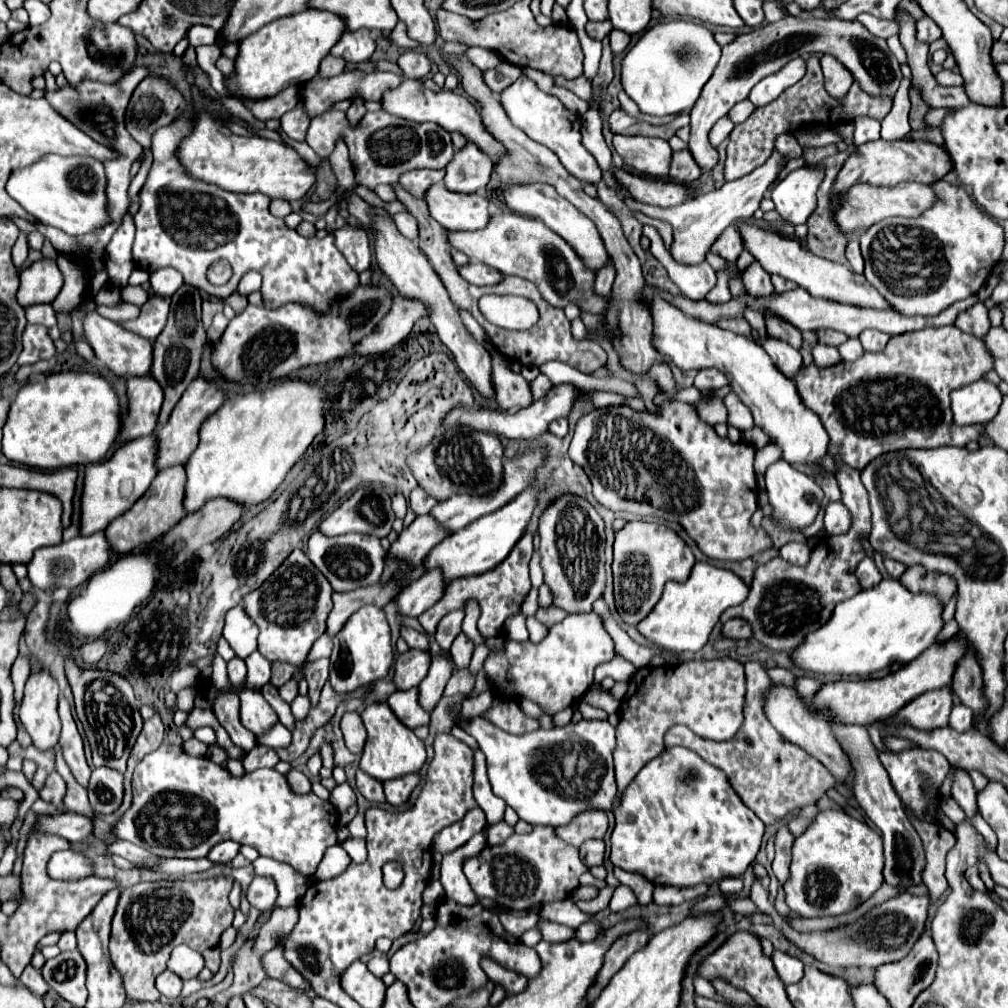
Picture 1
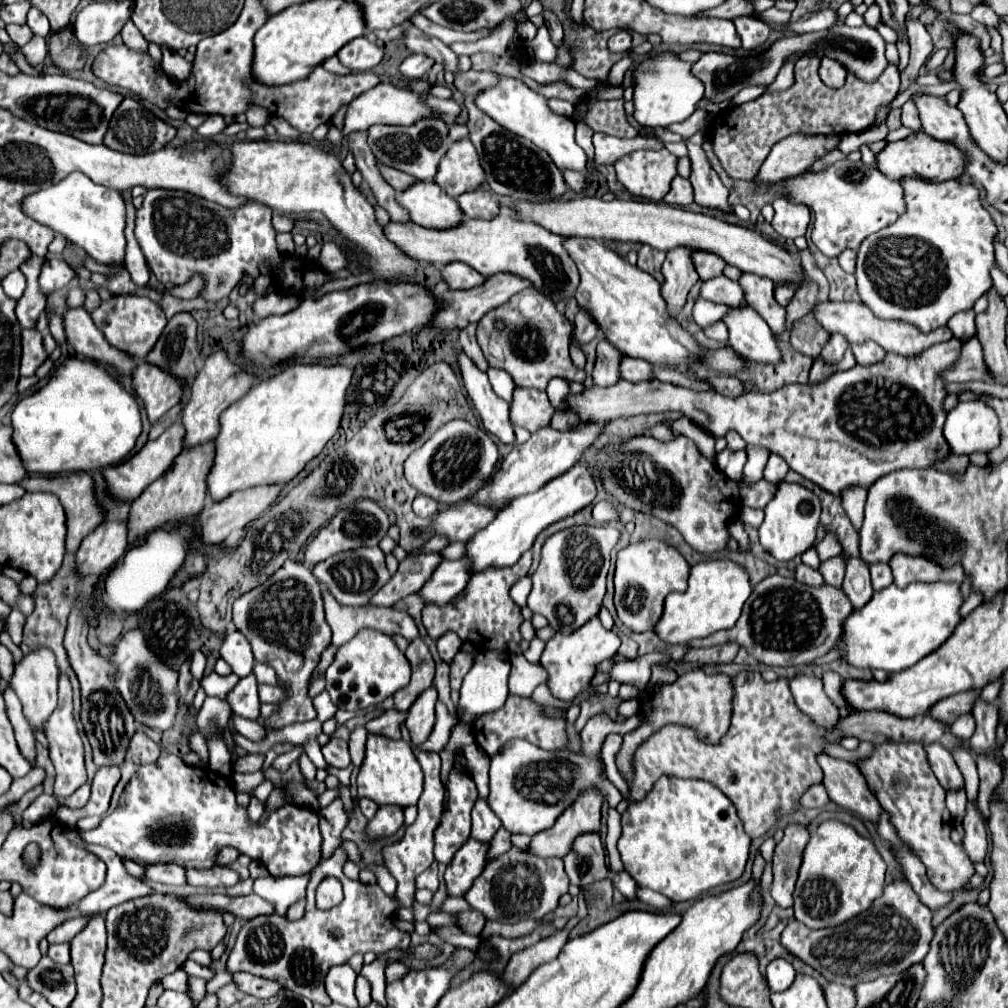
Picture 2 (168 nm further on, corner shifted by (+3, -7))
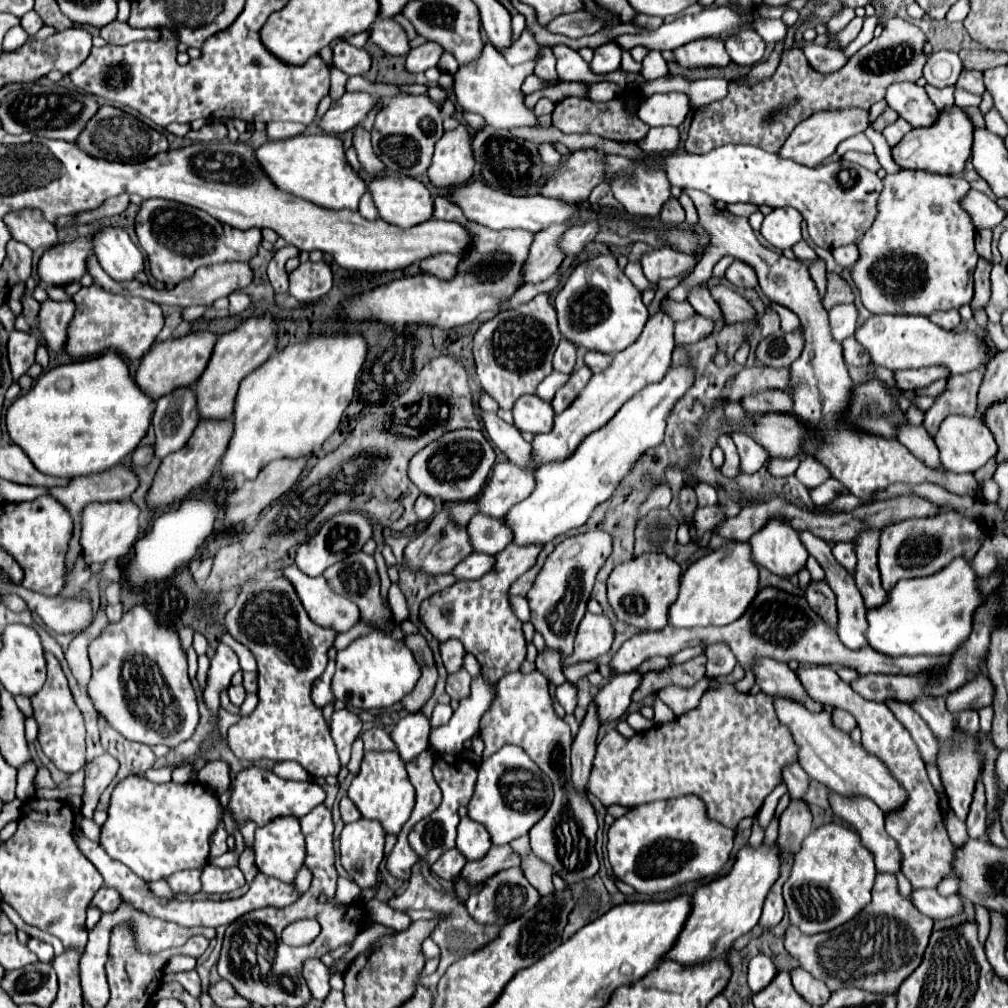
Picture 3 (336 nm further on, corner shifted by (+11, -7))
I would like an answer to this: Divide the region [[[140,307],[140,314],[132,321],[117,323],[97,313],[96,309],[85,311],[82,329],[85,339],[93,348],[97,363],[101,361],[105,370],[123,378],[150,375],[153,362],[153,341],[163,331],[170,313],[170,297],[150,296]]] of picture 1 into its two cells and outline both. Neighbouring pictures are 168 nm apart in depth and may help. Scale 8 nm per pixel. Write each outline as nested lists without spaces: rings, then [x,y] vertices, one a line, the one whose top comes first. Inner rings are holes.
[[[155,294],[148,299],[147,303],[140,307],[138,317],[120,324],[128,331],[154,341],[167,323],[172,299],[167,296],[155,296]]]
[[[96,309],[85,311],[82,322],[85,339],[93,348],[97,363],[101,361],[105,365],[105,370],[110,370],[114,375],[126,379],[150,375],[153,362],[153,341],[128,331],[116,321],[102,317]]]

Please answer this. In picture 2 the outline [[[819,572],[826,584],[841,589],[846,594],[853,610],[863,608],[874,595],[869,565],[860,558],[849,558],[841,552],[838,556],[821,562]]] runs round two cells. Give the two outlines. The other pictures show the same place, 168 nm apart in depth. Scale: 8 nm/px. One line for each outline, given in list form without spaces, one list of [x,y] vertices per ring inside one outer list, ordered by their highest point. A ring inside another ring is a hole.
[[[841,552],[838,556],[821,562],[819,572],[822,574],[825,583],[835,588],[841,589],[846,574],[846,554]]]
[[[846,557],[845,561],[846,574],[841,590],[850,599],[853,610],[861,609],[874,595],[869,565],[860,558]]]

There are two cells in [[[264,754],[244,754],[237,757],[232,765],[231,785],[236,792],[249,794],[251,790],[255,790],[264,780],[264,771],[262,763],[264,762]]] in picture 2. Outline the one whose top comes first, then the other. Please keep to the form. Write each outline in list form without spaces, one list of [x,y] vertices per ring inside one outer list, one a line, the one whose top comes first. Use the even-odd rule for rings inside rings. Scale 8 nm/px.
[[[244,754],[244,756],[237,757],[233,761],[232,770],[237,773],[250,773],[257,772],[262,769],[262,763],[264,762],[264,754]]]
[[[257,770],[257,772],[253,773],[232,772],[232,777],[230,778],[234,791],[246,794],[249,794],[251,790],[255,790],[264,780],[266,779],[264,778],[263,770]]]

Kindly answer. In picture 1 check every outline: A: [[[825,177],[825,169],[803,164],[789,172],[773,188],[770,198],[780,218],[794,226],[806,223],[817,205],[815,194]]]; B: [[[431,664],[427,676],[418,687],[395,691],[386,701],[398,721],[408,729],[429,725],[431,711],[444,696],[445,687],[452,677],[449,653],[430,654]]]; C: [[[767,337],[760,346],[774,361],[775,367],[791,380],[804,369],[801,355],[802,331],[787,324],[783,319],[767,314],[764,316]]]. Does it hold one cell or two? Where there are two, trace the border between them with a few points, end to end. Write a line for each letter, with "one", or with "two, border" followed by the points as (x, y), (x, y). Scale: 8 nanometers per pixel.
A: one
B: two, border (418, 687), (418, 701), (430, 712)
C: two, border (767, 336), (783, 340), (799, 350)

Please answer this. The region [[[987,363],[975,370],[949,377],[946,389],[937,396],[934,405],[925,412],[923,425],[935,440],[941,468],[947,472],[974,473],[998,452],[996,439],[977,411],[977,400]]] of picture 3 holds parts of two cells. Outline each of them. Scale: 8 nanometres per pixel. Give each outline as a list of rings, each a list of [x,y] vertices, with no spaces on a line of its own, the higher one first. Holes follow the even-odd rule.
[[[987,363],[975,370],[949,377],[946,389],[937,396],[934,405],[925,412],[923,425],[932,437],[944,418],[951,414],[974,417],[978,415],[977,400],[982,379],[987,372]]]
[[[951,414],[942,420],[933,438],[939,450],[941,468],[947,472],[974,473],[998,452],[996,439],[980,414],[974,417]]]

